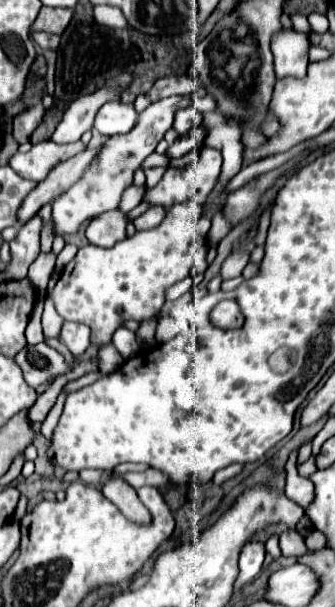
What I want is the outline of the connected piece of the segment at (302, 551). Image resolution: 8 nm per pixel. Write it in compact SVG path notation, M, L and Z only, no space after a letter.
M295 530L283 532L281 538L279 538L279 546L281 546L283 556L295 556L295 558L299 558L299 556L311 554L311 550L305 546L305 540Z

